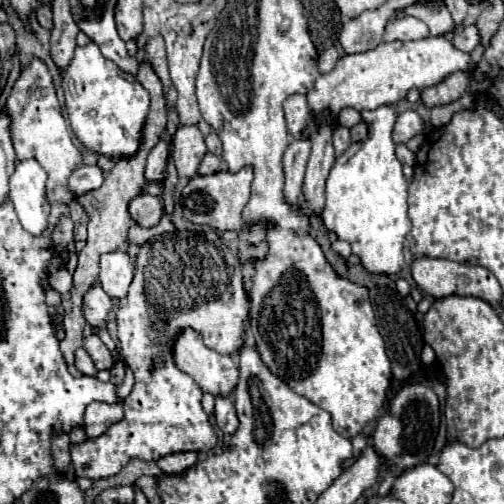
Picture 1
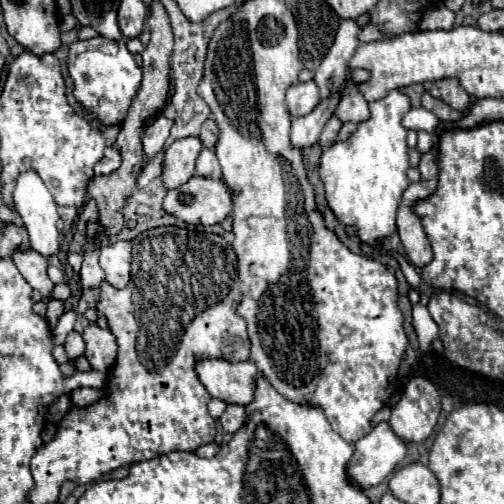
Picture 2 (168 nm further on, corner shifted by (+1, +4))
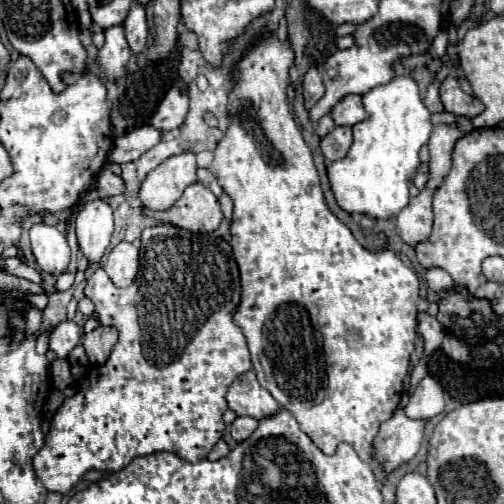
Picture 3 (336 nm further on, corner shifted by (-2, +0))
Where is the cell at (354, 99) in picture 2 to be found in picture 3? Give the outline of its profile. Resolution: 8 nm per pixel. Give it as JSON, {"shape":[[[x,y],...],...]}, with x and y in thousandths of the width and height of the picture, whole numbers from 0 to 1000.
{"shape":[[[688,187],[657,214],[657,234],[665,250],[704,250],[708,242],[728,234],[712,187]]]}

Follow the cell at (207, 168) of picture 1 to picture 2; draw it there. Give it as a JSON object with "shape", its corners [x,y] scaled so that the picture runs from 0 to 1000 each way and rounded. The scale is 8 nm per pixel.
{"shape":[[[405,294],[389,317],[389,345],[393,349],[409,349],[421,357],[437,357],[440,353],[440,337],[437,337],[437,321],[425,306],[425,298]]]}

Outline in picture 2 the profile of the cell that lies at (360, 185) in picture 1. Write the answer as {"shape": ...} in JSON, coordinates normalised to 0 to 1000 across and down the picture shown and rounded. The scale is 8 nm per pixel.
{"shape":[[[790,179],[770,183],[758,198],[734,202],[734,234],[710,246],[710,258],[687,278],[647,294],[635,310],[635,353],[643,361],[647,397],[663,429],[683,448],[702,448],[710,472],[746,488],[746,480],[786,460],[786,425],[813,357],[806,349],[810,290],[806,258],[794,238],[813,218],[813,198]]]}

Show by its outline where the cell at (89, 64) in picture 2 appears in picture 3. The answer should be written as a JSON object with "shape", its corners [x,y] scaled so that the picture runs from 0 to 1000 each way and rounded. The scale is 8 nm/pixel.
{"shape":[[[220,52],[208,60],[208,91],[196,99],[196,127],[212,155],[236,159],[240,151],[252,151],[252,119],[260,111],[256,87],[244,67],[244,52]]]}

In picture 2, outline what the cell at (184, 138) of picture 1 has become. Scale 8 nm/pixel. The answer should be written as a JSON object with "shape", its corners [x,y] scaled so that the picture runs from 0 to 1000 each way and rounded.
{"shape":[[[385,270],[357,274],[329,298],[321,353],[333,377],[353,373],[357,365],[365,365],[373,353],[385,349],[385,325],[397,298],[401,298],[401,286]]]}

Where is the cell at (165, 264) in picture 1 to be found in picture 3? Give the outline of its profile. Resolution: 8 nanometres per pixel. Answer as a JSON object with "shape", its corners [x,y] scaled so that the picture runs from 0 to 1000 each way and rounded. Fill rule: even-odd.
{"shape":[[[312,444],[284,456],[280,532],[268,560],[244,575],[228,571],[208,536],[192,532],[173,548],[169,587],[188,599],[196,639],[232,651],[236,679],[200,730],[185,738],[177,730],[165,750],[153,754],[153,778],[129,790],[101,833],[89,881],[65,909],[69,940],[89,968],[97,976],[137,976],[177,933],[232,937],[268,905],[319,893],[343,897],[371,917],[411,909],[446,853],[442,817],[450,813],[450,770],[474,742],[498,734],[486,663],[462,639],[478,595],[478,567],[458,488],[435,468],[383,464],[335,444]],[[240,583],[248,583],[248,591]],[[387,706],[395,706],[403,722],[387,722]]]}

